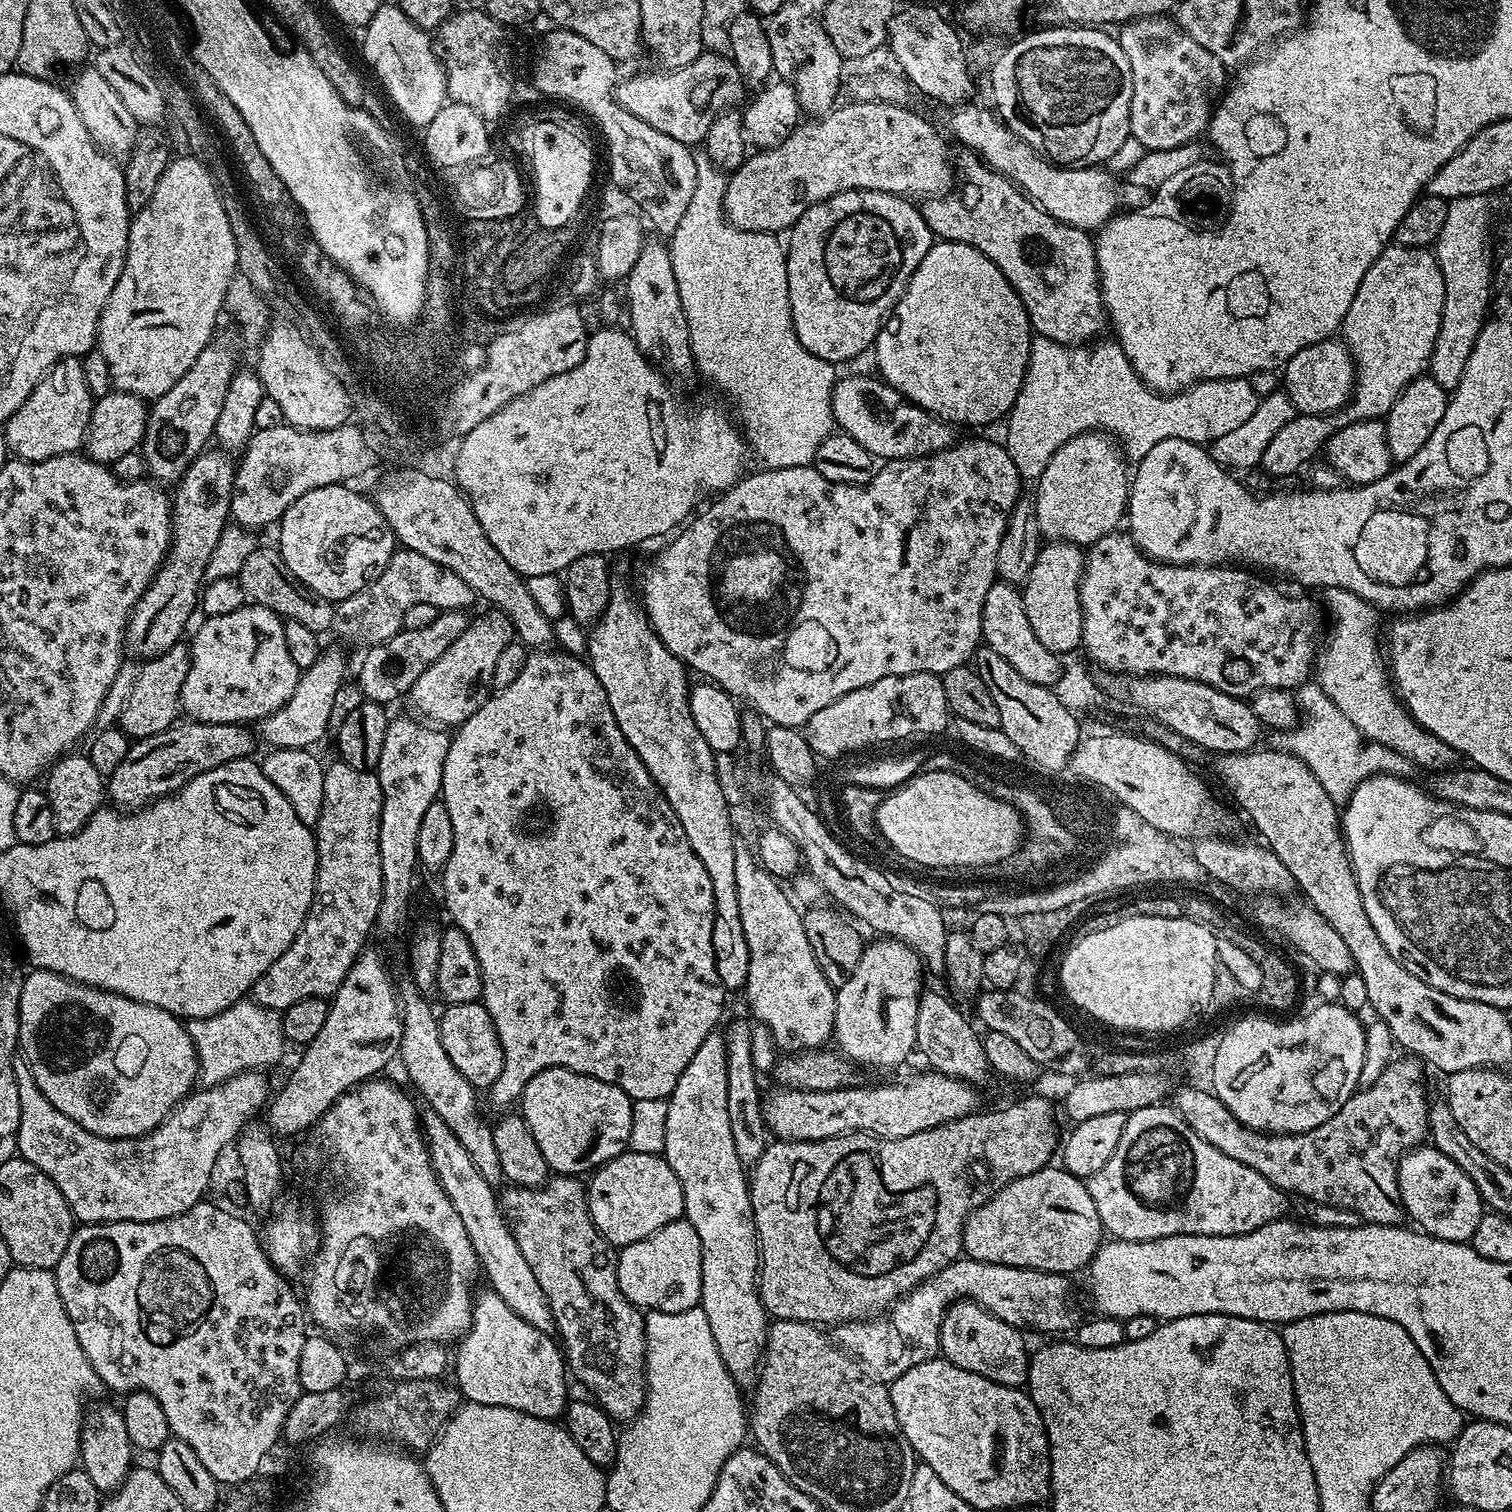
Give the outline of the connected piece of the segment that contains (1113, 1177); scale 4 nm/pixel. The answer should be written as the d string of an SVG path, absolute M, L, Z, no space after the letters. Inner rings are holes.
M1161 1102L1142 1106L1142 1110L1128 1113L1126 1130L1118 1142L1118 1150L1110 1162L1098 1170L1098 1174L1087 1177L1090 1198L1098 1206L1098 1218L1104 1223L1104 1231L1118 1240L1153 1240L1174 1234L1202 1234L1203 1236L1237 1236L1258 1226L1281 1219L1285 1215L1285 1193L1281 1192L1258 1170L1250 1170L1242 1162L1214 1150L1210 1142L1198 1138L1190 1126L1178 1114L1175 1107Z

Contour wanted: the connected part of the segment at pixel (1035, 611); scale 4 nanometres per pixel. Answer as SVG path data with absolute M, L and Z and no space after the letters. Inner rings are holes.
M1057 540L1043 545L1034 562L1034 570L1030 570L1028 579L1022 585L1022 595L1026 606L1026 618L1030 618L1030 626L1034 635L1046 650L1057 654L1072 652L1081 647L1082 638L1082 606L1080 605L1080 579L1084 573L1086 552L1081 545L1069 544L1066 540Z

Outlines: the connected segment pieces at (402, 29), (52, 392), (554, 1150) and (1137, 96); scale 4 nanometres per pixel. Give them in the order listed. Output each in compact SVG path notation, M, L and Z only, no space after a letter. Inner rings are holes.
M381 3L374 18L363 29L364 60L376 71L382 87L388 91L392 104L417 130L434 122L434 114L448 100L448 83L444 65L440 62L434 40L425 29L419 28L395 3Z
M65 358L37 379L34 390L3 425L9 453L17 460L45 460L67 452L79 453L88 434L94 397L86 386L80 360Z
M562 1067L547 1068L534 1074L518 1101L519 1111L530 1126L530 1134L534 1134L538 1150L542 1150L542 1158L546 1158L549 1169L556 1174L588 1174L625 1151L630 1138L632 1105L632 1097L618 1086Z
M1129 22L1118 32L1126 62L1130 62L1130 134L1150 152L1174 150L1203 137L1214 98L1226 87L1226 66L1206 46L1198 46L1188 32L1172 30L1169 36L1160 36L1163 32L1160 22Z

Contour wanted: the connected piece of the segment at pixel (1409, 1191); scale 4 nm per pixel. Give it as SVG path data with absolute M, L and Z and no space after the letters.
M1431 1146L1411 1148L1405 1156L1400 1157L1398 1190L1405 1213L1410 1220L1412 1216L1411 1223L1415 1227L1434 1238L1450 1242L1462 1244L1471 1241L1486 1211L1484 1199L1478 1194L1478 1186L1470 1182L1470 1174L1466 1174L1458 1162L1450 1162L1446 1154Z

